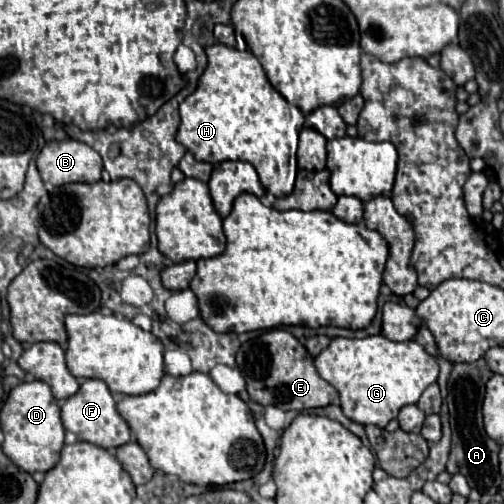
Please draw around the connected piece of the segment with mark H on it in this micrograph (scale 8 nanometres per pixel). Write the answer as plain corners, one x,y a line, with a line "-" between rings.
216,43
212,47
206,47
208,55
208,67
200,77
198,89
188,95
180,103
180,117
182,123
178,127
178,143
182,143
198,161
206,161
212,165
218,165
222,161
246,161
254,165
260,183
268,193
274,197
286,197
294,189
298,173
297,149
299,133
304,127
304,115
298,107
290,105
268,81
260,61
250,51
238,51
236,47
228,47
222,43

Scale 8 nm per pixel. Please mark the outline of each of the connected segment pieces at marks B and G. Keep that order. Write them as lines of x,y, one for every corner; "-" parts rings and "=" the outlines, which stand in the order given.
64,139
48,141
36,159
44,181
52,185
66,183
98,183
102,173
102,157
86,143
=
384,335
364,339
336,337
318,357
314,357
314,365
320,377
336,387
342,413
348,419
360,425
376,425
380,429
396,419
402,407
416,403
422,389
438,379
436,357
428,355
422,345
414,339
394,343

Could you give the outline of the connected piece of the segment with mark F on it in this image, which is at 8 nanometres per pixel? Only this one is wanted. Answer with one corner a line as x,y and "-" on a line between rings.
86,379
80,385
80,391
66,399
66,403
62,405
62,423
64,429
72,431
80,441
88,441
104,449
120,447
130,441
130,427
116,411
116,401
112,399
106,383
100,379

